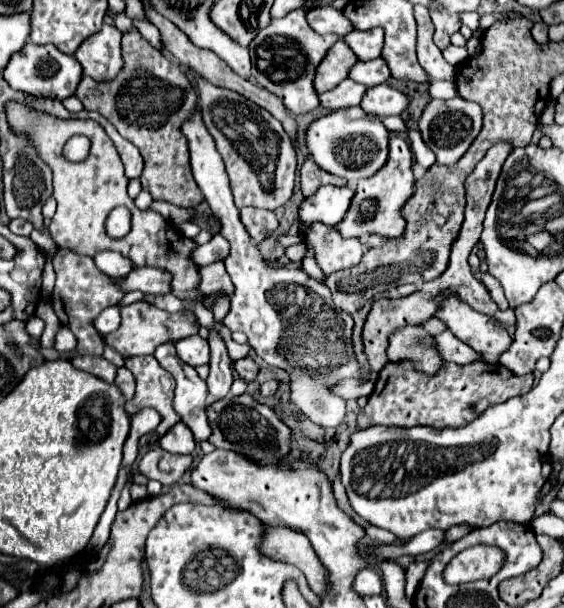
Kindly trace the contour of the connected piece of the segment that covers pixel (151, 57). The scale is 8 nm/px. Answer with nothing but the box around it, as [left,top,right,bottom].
[75,30,203,208]

